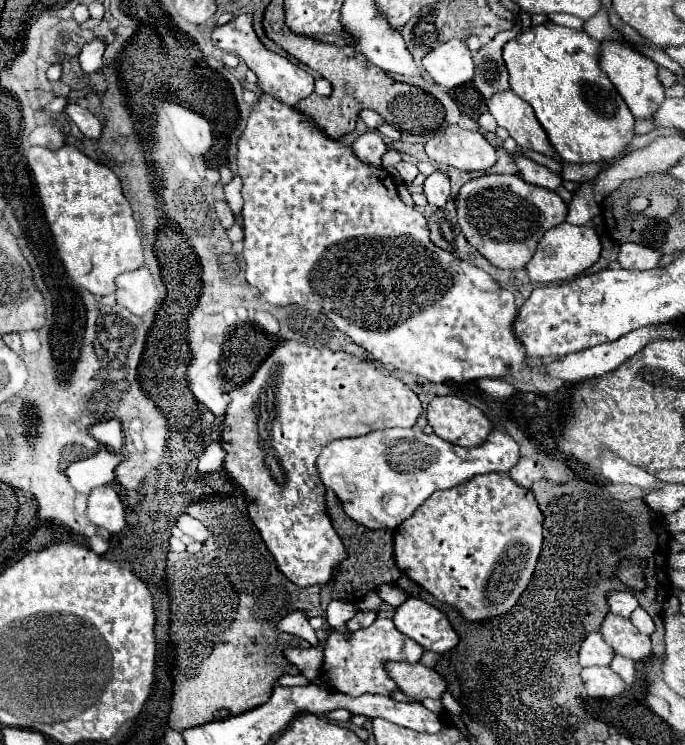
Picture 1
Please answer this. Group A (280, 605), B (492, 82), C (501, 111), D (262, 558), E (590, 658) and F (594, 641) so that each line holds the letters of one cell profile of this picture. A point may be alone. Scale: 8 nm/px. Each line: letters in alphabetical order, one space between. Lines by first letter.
A D
B
C
E F

